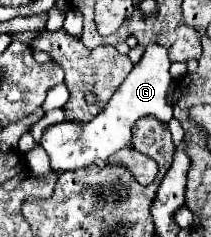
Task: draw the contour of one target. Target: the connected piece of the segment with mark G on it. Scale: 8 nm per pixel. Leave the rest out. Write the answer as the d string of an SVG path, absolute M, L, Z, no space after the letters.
M147 45L141 61L131 69L125 83L111 97L107 107L89 123L57 123L43 133L41 147L47 151L53 171L73 171L89 165L105 165L107 157L115 151L131 145L131 127L137 119L153 115L161 123L169 123L173 117L173 107L167 103L167 89L173 77L169 77L171 59L163 45Z

